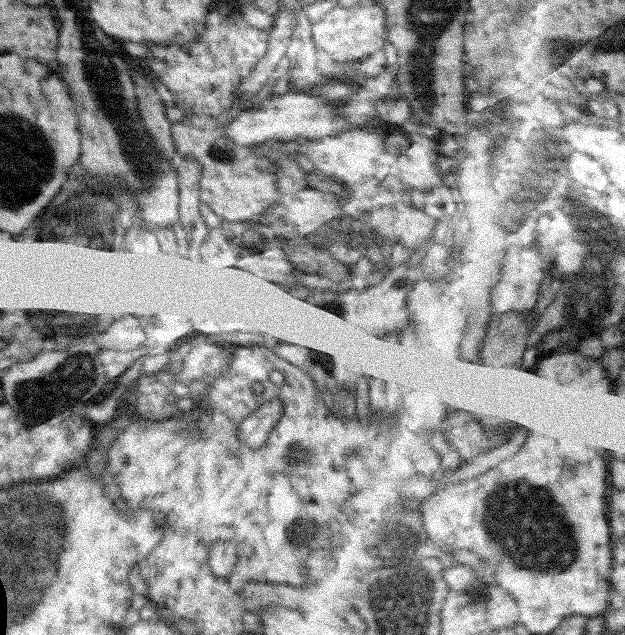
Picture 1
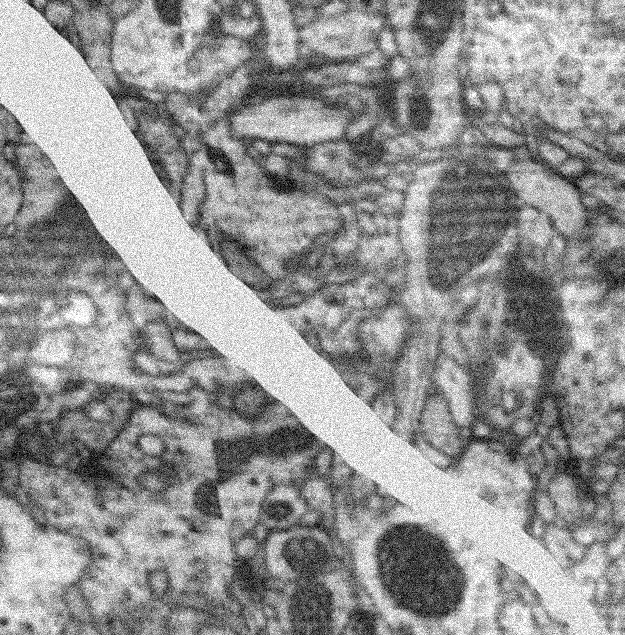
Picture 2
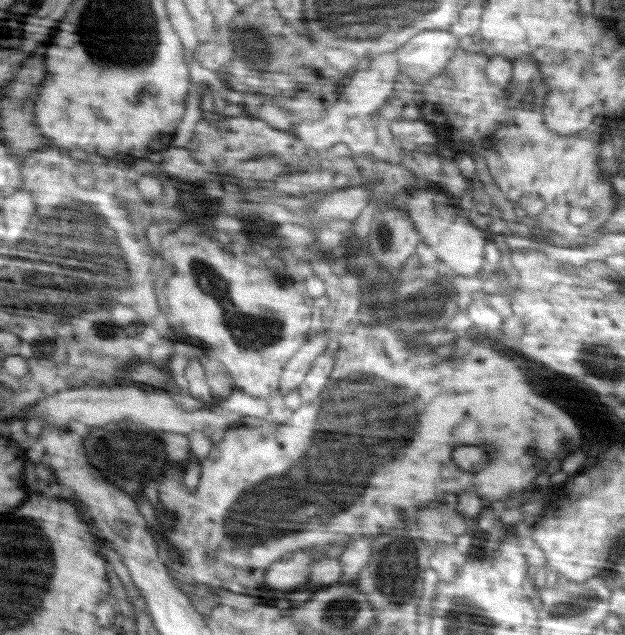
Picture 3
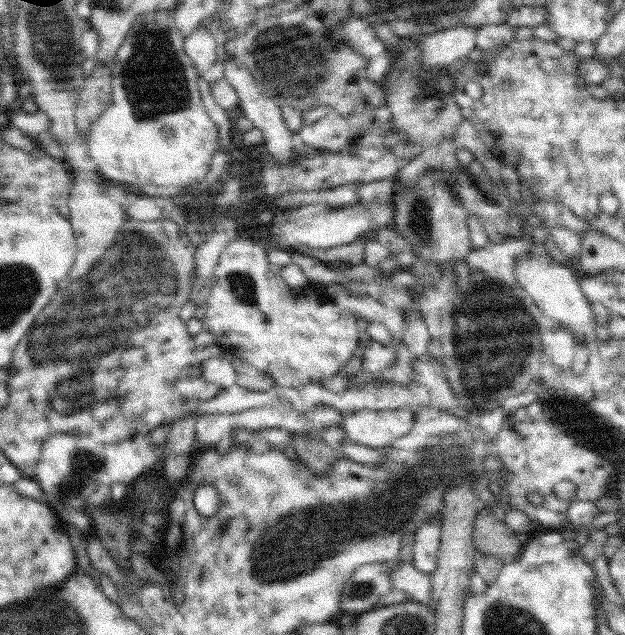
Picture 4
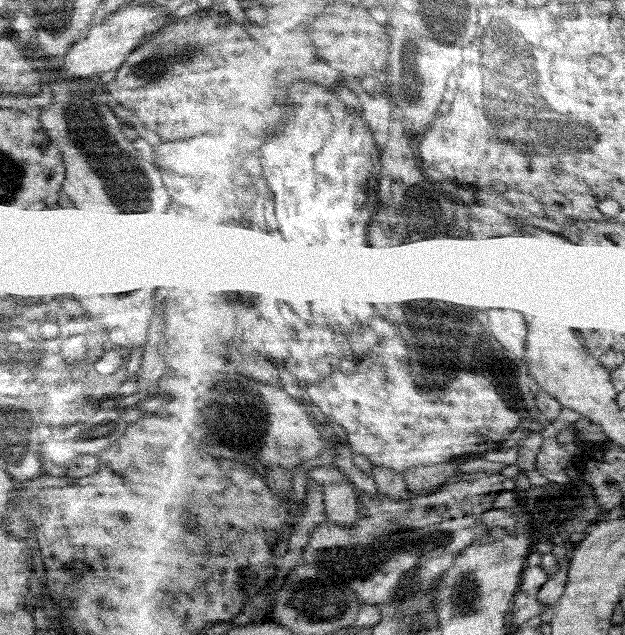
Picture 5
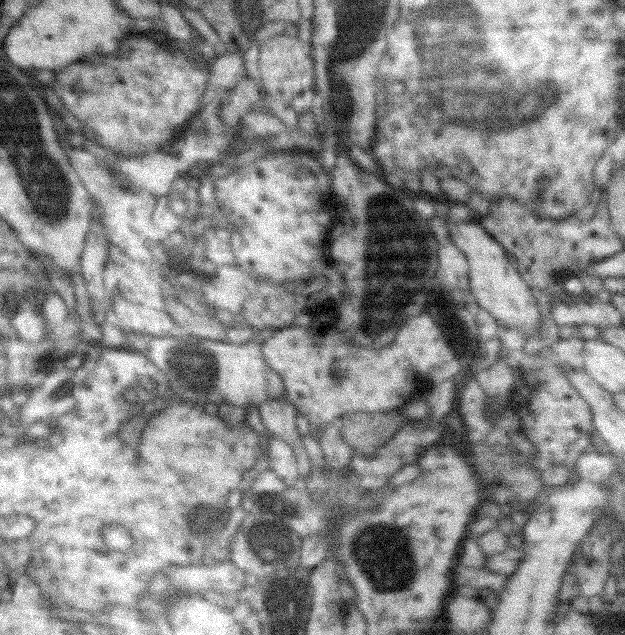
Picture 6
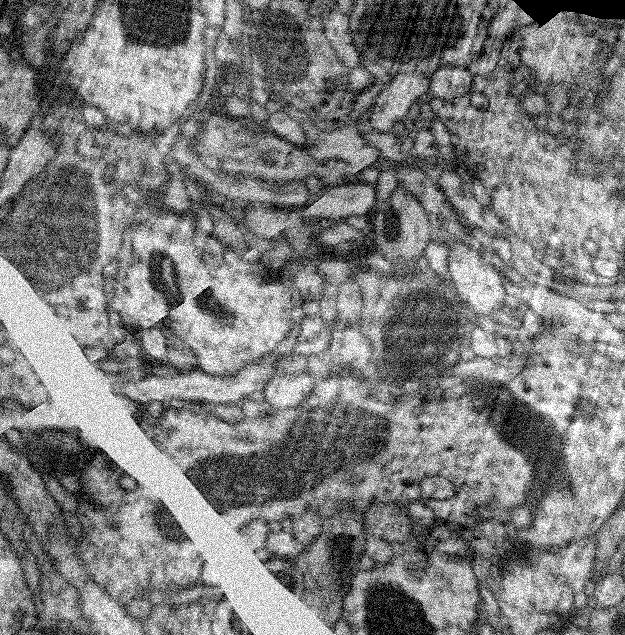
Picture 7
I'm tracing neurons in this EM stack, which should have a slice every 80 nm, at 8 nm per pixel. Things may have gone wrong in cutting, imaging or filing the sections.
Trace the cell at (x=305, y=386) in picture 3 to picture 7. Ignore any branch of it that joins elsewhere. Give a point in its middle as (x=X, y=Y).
(x=286, y=391)

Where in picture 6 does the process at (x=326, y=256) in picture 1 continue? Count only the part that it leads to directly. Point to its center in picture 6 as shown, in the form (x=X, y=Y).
(x=204, y=327)

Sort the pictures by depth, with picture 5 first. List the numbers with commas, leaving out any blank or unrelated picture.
5, 6, 1, 2, 4, 7, 3

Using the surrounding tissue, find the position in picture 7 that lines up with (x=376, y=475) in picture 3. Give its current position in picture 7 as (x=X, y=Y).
(x=340, y=478)

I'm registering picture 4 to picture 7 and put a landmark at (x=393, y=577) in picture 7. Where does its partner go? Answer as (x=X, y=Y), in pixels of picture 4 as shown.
(x=508, y=604)

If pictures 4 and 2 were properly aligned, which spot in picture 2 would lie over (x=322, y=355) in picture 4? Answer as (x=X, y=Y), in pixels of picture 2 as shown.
(x=303, y=237)

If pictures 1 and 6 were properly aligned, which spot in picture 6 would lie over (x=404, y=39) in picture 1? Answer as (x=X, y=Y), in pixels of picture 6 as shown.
(x=329, y=71)

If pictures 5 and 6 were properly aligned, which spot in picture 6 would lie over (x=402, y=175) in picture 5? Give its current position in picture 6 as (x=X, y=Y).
(x=358, y=188)

